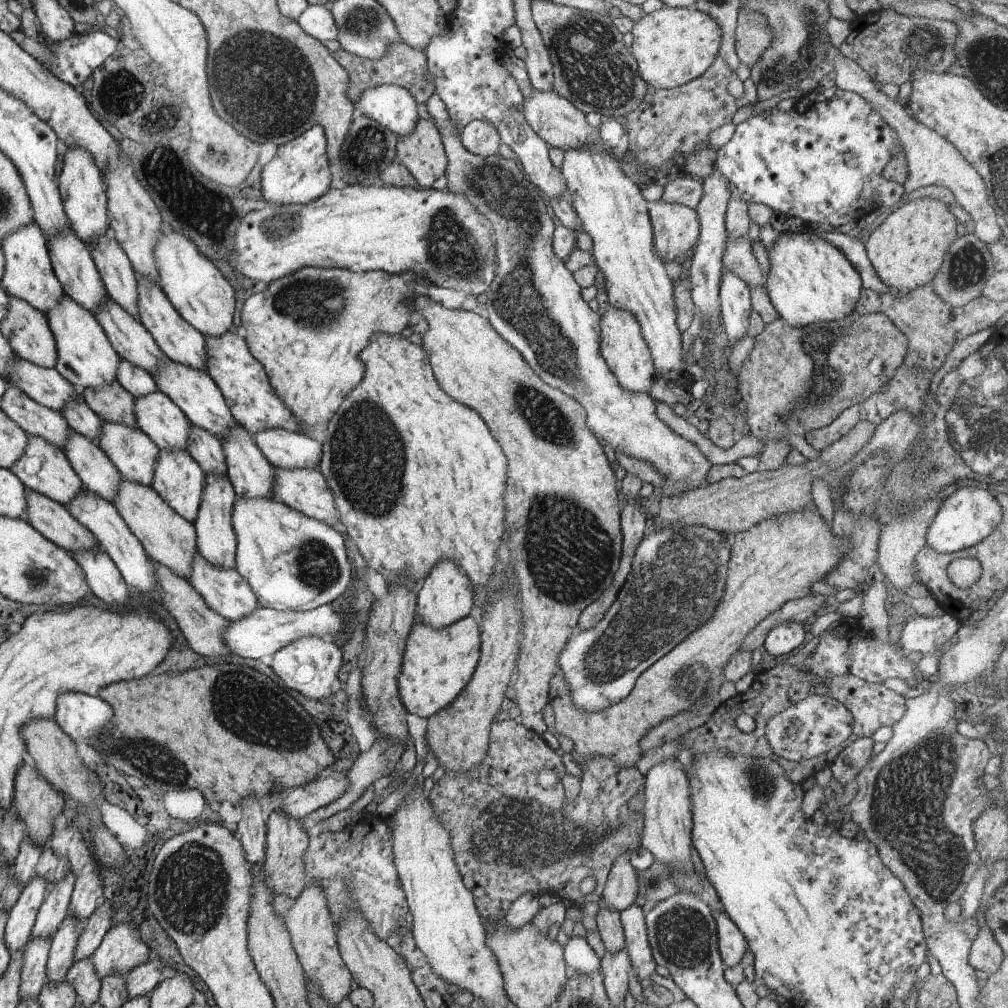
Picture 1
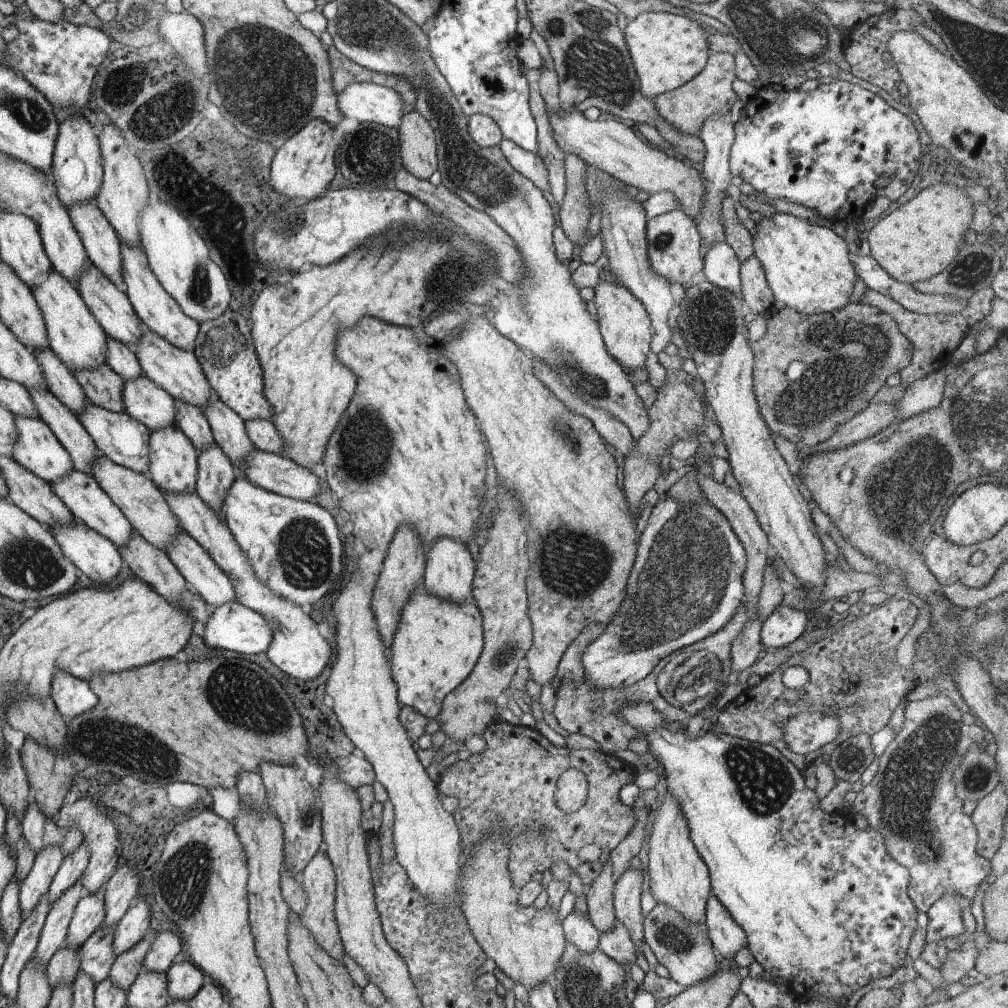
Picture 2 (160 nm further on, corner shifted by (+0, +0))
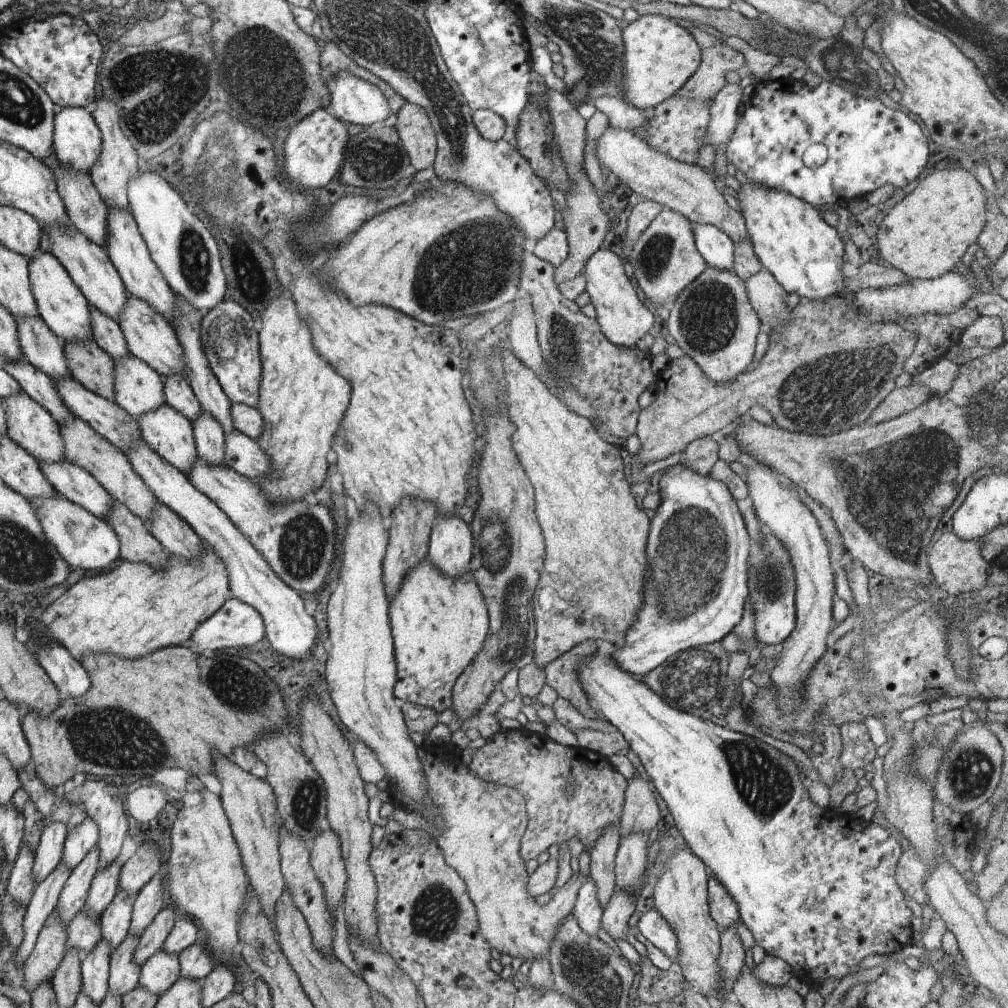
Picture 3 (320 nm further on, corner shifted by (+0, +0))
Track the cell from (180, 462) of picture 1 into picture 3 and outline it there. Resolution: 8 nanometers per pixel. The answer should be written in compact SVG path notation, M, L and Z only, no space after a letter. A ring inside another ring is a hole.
M167 402L156 410L144 413L137 419L141 438L148 443L161 457L171 462L187 476L187 472L195 464L198 448L195 445L194 423L182 411L176 410Z

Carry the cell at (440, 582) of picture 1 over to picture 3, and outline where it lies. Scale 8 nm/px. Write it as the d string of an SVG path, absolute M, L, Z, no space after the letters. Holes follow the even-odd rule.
M458 514L438 515L429 536L428 560L448 576L471 573L473 533Z

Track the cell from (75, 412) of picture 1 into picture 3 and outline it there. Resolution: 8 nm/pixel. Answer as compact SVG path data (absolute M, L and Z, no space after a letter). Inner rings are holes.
M40 316L16 318L24 358L52 380L68 377L67 356L60 340Z

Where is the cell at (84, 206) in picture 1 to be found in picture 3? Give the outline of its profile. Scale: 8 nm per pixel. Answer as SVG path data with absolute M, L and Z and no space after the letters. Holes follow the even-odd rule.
M62 107L62 110L55 114L54 155L63 165L88 173L92 165L99 160L101 130L98 130L99 126L96 126L94 119L84 107Z

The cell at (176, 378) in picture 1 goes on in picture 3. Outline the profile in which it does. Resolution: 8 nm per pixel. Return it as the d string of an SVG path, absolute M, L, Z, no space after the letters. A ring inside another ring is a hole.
M130 295L117 323L124 333L129 352L136 358L154 367L163 378L174 373L184 374L183 348L180 346L173 326L148 301Z

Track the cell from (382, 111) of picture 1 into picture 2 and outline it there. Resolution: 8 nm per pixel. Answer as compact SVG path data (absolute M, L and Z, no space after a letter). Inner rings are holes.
M352 83L337 92L340 112L360 123L373 123L398 129L404 103L394 89L373 83Z

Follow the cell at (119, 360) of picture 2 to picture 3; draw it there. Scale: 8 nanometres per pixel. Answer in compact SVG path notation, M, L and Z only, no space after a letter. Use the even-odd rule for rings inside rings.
M91 307L91 336L115 361L128 355L127 342L120 325L96 307Z

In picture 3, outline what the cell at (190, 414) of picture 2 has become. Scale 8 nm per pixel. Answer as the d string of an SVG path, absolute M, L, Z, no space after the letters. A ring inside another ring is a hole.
M174 373L163 379L163 385L166 402L176 410L182 411L193 423L203 410L190 380L185 374Z

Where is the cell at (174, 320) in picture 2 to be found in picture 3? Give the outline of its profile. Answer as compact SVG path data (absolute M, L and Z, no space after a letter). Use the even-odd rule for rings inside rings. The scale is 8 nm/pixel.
M108 208L105 247L130 295L148 301L167 321L175 314L175 291L159 269L130 209Z

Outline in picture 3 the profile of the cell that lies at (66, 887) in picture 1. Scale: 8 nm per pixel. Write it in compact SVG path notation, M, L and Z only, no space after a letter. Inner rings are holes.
M86 817L79 825L68 830L62 862L73 868L99 842L99 828L92 817Z

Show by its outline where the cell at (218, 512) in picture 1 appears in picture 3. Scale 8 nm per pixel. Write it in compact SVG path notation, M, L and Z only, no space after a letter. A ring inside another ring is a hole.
M203 411L193 423L198 456L211 465L224 465L221 460L225 453L225 430L220 421Z

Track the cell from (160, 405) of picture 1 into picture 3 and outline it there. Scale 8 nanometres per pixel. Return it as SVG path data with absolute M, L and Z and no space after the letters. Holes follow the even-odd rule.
M132 353L115 361L115 402L138 418L166 402L163 377L147 362Z

